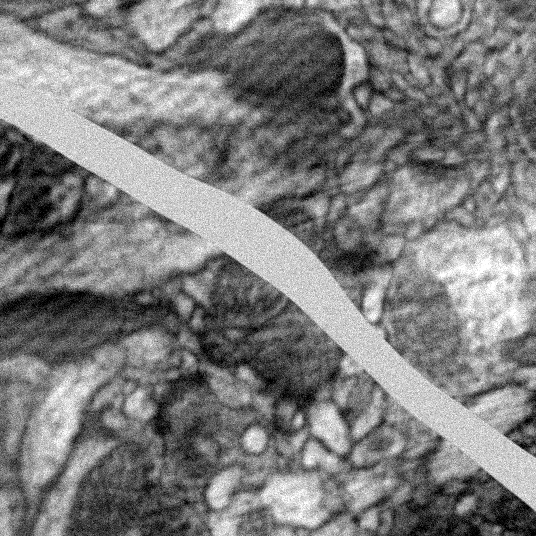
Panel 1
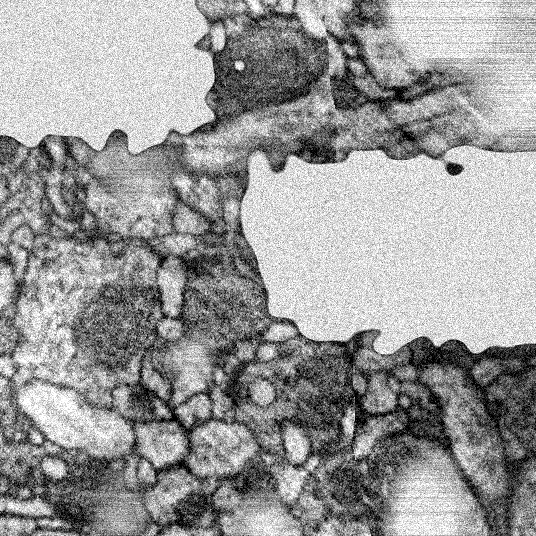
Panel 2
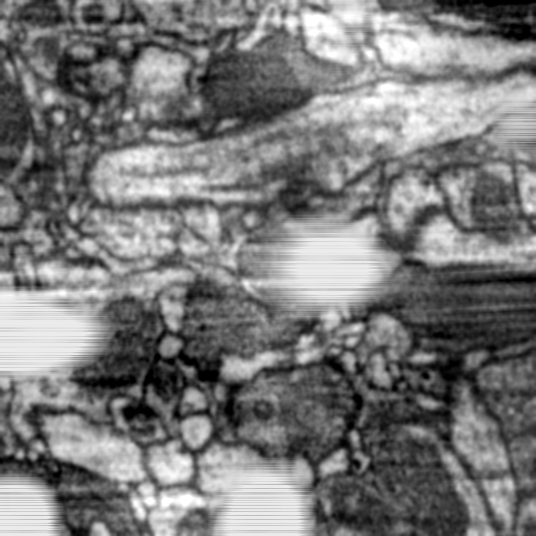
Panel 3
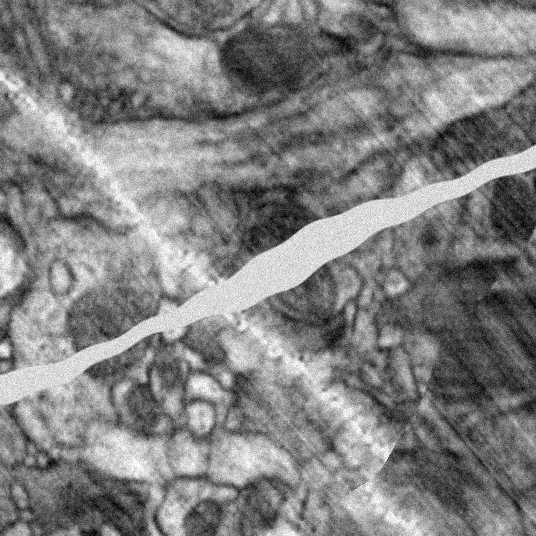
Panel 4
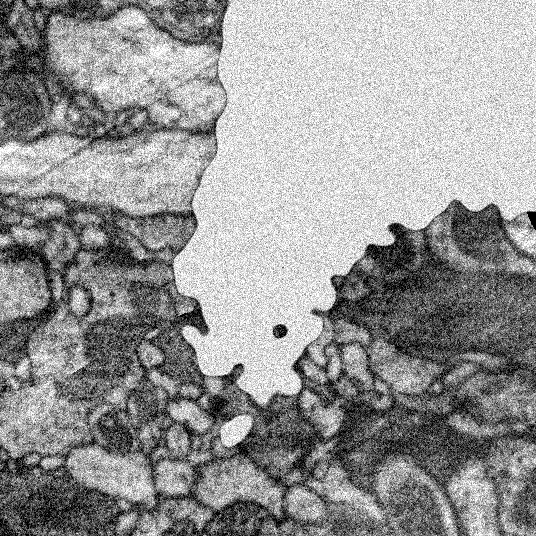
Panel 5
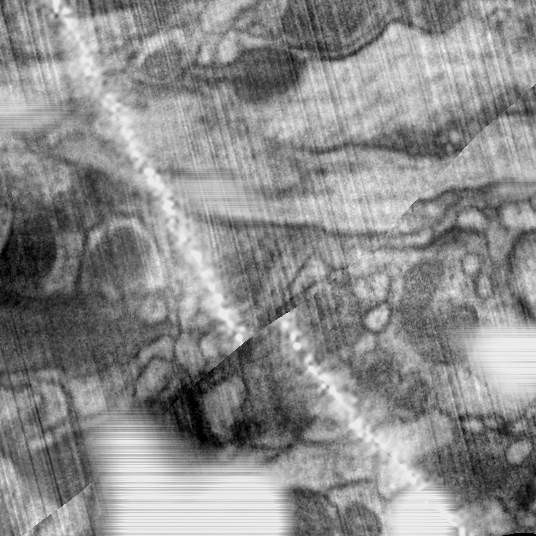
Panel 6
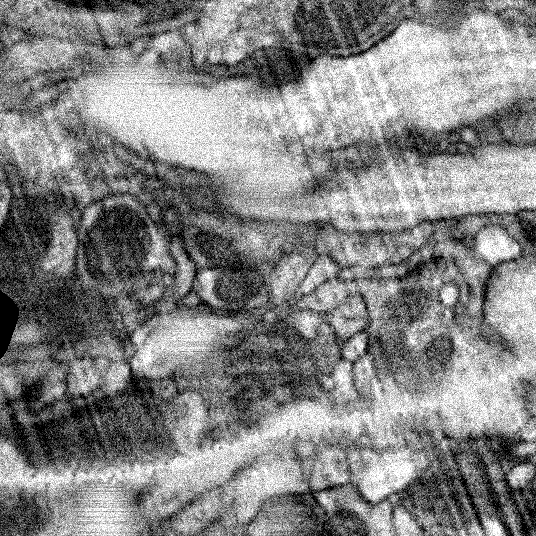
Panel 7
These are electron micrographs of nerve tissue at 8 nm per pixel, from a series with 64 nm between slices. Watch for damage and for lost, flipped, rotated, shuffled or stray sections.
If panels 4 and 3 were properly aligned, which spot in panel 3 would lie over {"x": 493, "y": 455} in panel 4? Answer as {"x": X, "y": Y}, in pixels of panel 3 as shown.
{"x": 483, "y": 397}

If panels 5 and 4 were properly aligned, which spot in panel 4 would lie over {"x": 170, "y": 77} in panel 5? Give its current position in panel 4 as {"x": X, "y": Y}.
{"x": 167, "y": 68}

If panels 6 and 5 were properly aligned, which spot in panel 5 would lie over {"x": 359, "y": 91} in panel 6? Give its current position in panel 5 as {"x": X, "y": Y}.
{"x": 170, "y": 75}

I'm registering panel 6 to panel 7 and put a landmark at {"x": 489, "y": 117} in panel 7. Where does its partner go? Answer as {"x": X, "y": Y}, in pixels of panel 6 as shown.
{"x": 478, "y": 120}

